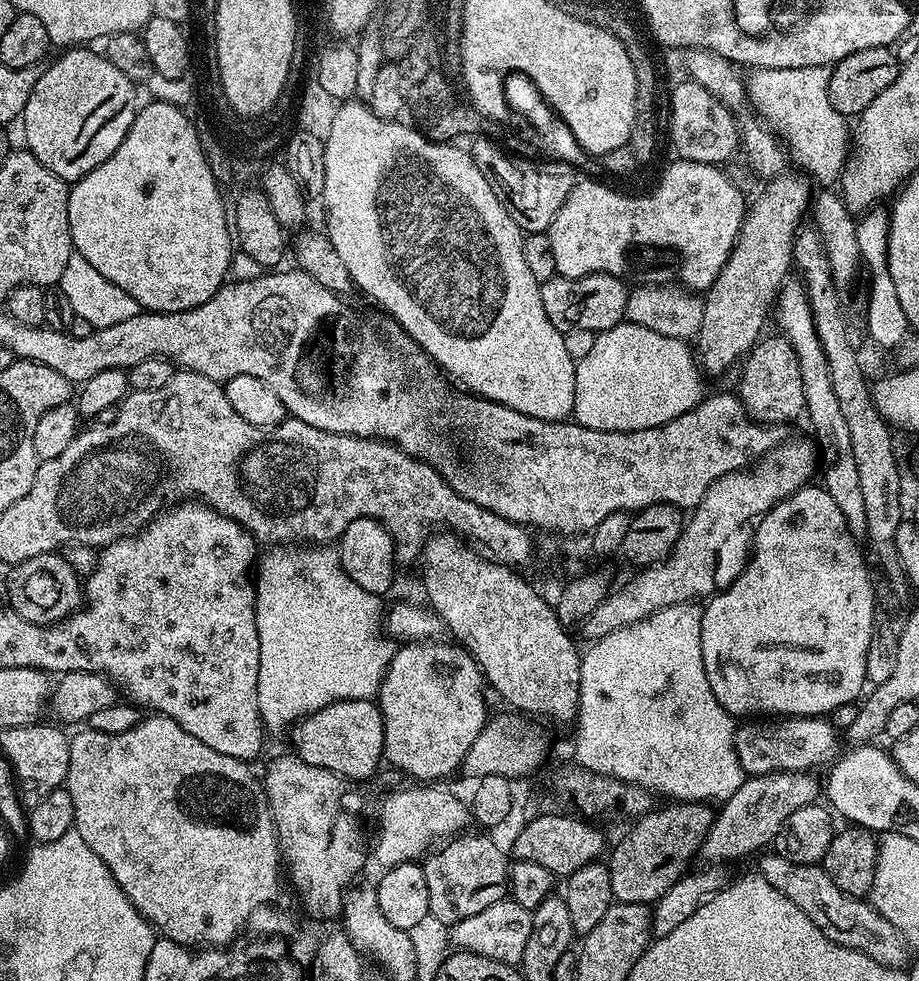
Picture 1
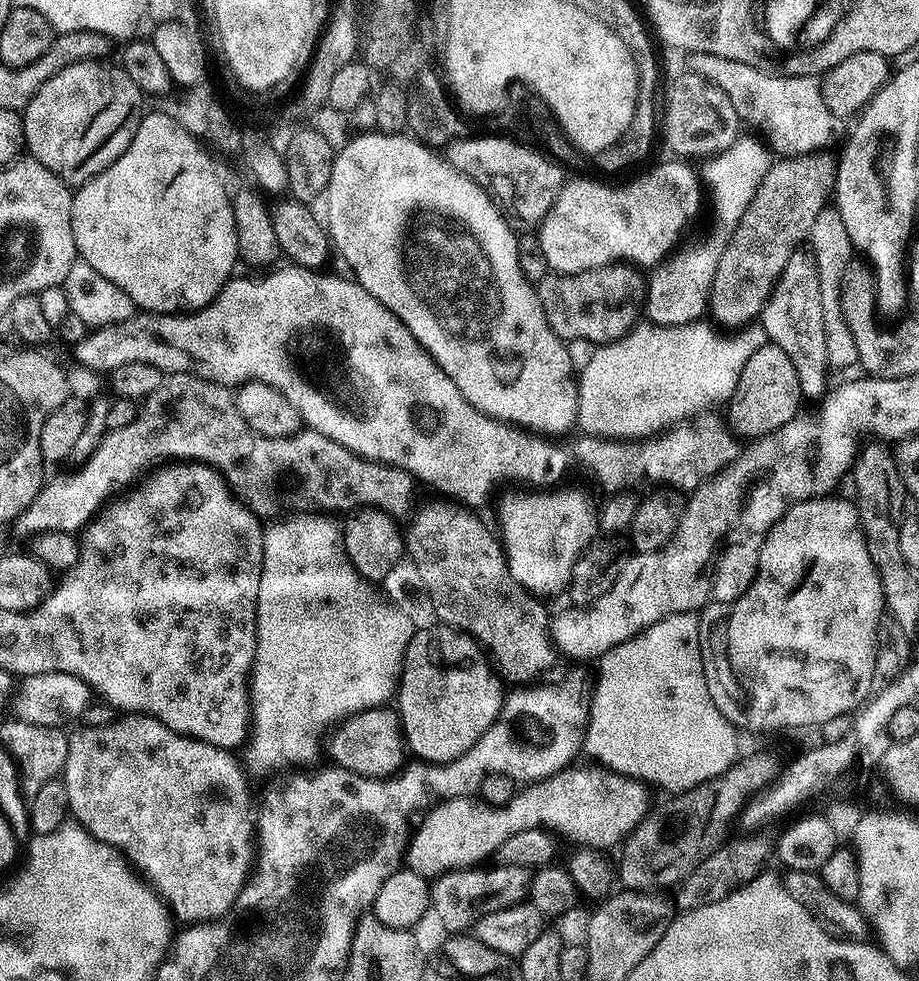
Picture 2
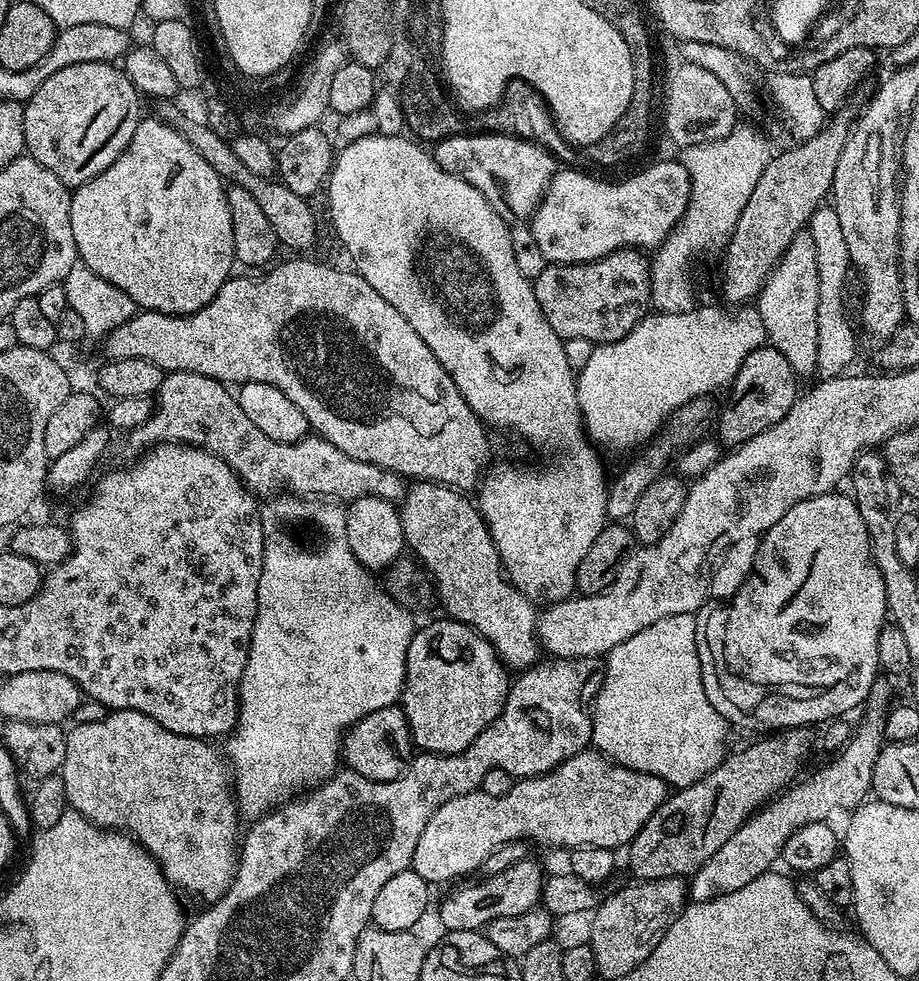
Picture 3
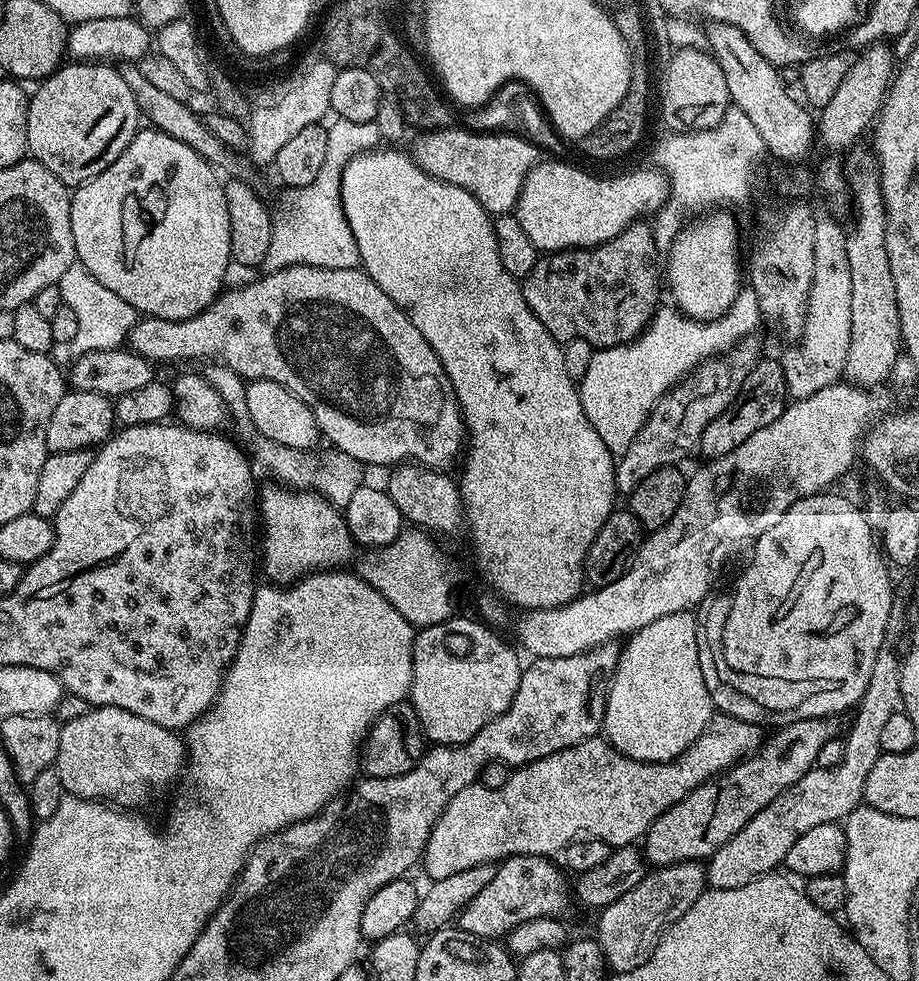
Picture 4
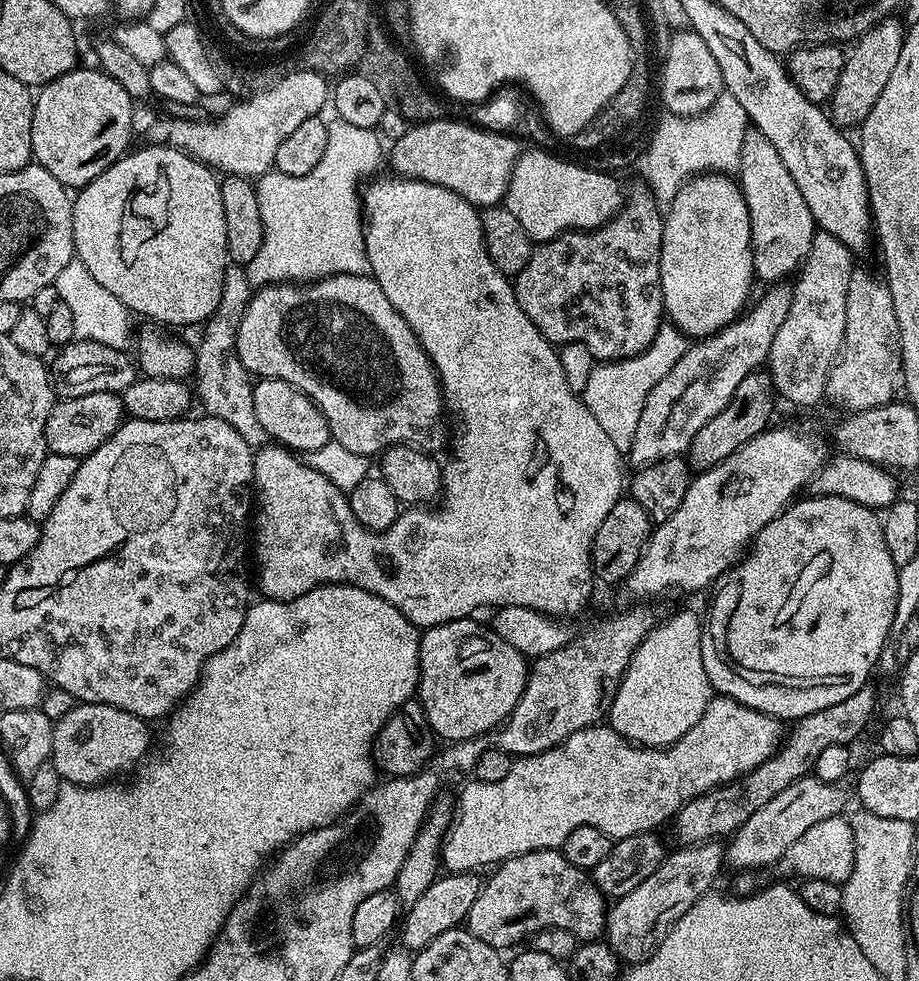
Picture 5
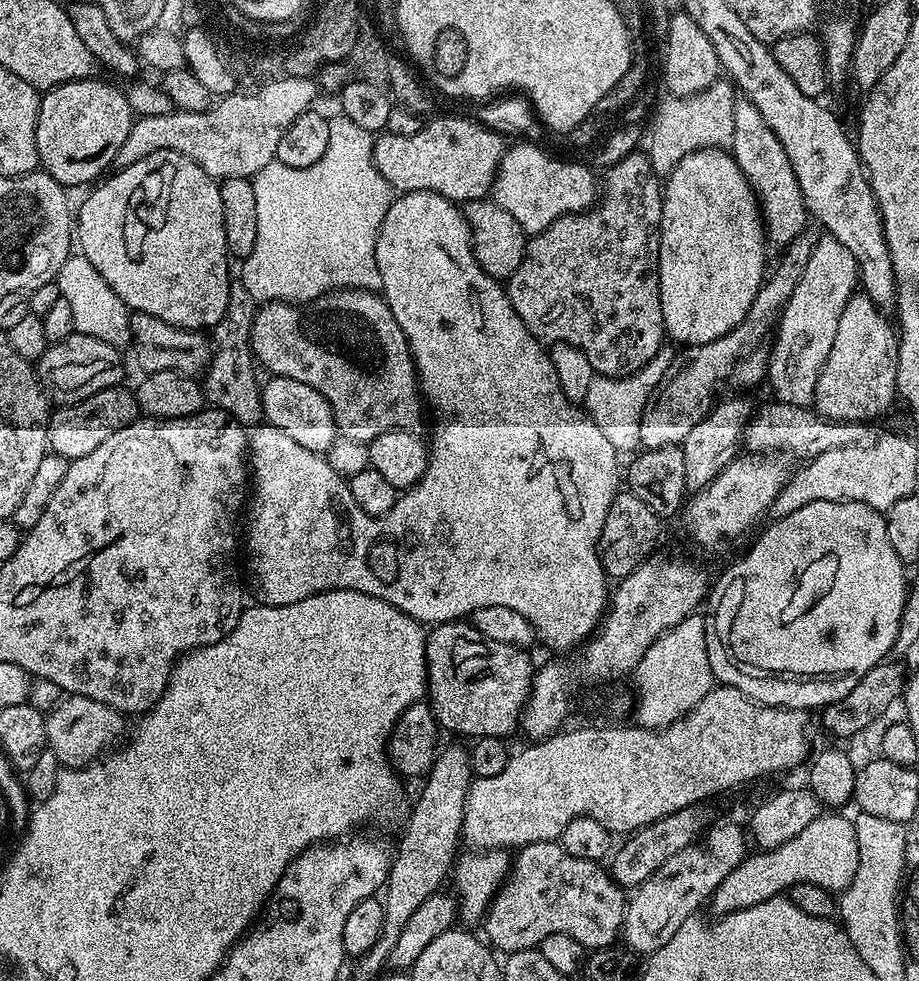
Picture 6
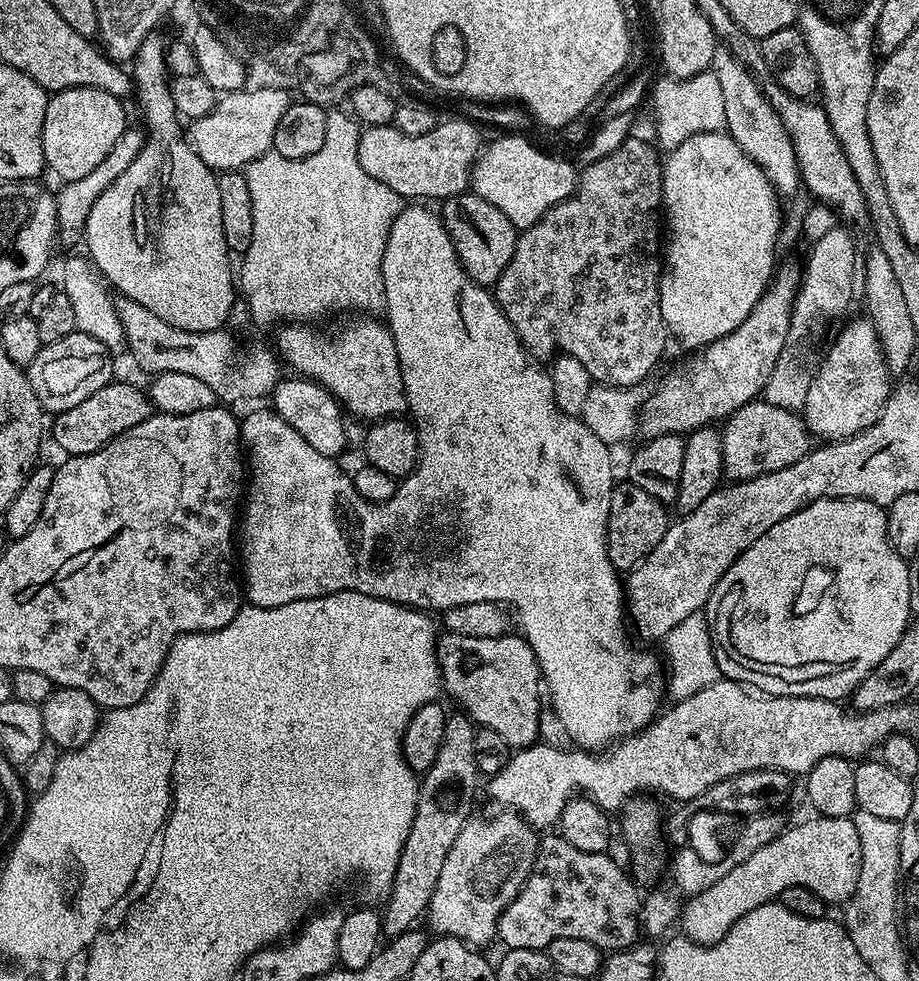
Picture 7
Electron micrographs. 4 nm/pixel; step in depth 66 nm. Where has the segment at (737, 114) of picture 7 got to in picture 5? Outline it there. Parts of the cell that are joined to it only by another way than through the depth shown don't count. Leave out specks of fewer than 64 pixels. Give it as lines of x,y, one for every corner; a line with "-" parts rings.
750,130
742,142
738,183
744,191
744,201
752,223
752,271
755,279
757,281
772,280
768,282
787,281
791,272
796,274
801,271
804,261
810,254
811,242
817,234
818,227
809,207
806,206
805,199
802,198
802,191
799,190
785,163
782,162
781,155
757,130

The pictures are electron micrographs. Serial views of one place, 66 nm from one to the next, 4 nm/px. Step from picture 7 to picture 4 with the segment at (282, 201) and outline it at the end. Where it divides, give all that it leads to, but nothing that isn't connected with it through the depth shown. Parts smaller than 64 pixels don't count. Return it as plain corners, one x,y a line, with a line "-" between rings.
339,118
327,125
326,162
314,182
293,189
284,209
273,217
272,236
263,269
276,271
290,265
312,265
322,269
352,269
359,267
358,246
341,204
341,176
344,167
361,152
373,151
381,143
374,122
346,122

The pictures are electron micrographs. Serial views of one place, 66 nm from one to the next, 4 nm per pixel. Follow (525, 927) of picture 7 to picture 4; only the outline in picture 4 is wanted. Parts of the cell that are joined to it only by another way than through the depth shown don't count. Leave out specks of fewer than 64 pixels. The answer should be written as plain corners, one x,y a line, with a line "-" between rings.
509,856
497,867
492,881
460,911
458,927
475,936
504,938
514,926
522,926
532,918
563,917
568,896
570,900
570,884
552,863
546,856

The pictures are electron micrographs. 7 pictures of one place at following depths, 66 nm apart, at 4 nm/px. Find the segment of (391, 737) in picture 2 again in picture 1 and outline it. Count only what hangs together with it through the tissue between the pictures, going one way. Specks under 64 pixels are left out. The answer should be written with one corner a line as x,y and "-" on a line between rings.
375,699
339,700
320,712
312,713
296,730
295,755
310,762
310,766
322,766
349,782
370,779
379,770
380,760
382,764
386,756
384,716

